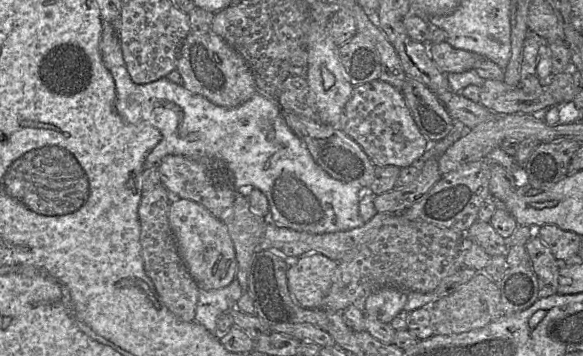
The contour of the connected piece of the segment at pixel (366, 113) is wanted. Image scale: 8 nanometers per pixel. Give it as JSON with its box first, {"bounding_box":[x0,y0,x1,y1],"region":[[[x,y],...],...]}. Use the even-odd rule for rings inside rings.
{"bounding_box":[338,79,428,167],"region":[[[379,79],[354,87],[338,127],[360,145],[375,167],[415,165],[428,144],[417,128],[402,92]]]}

